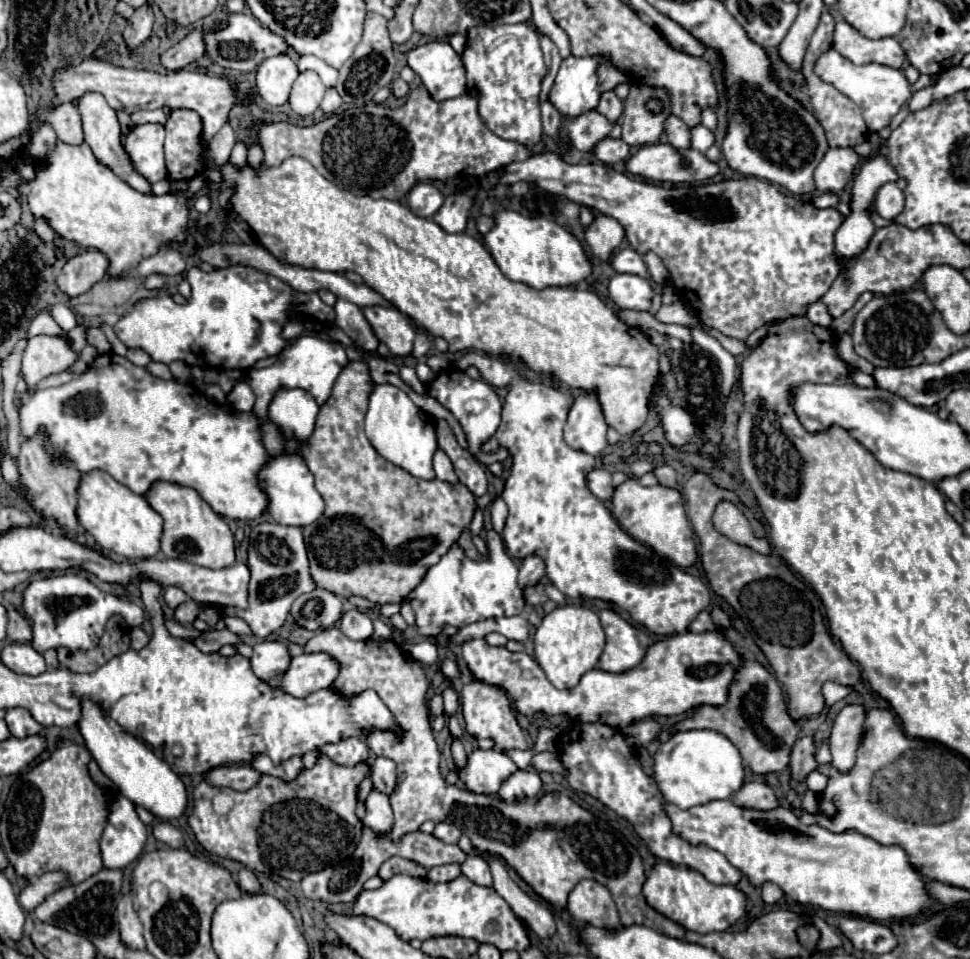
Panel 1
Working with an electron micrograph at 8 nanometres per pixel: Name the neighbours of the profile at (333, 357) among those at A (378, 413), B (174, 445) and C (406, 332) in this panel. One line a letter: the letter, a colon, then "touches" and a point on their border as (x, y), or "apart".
A: apart
B: touches (257, 416)
C: apart

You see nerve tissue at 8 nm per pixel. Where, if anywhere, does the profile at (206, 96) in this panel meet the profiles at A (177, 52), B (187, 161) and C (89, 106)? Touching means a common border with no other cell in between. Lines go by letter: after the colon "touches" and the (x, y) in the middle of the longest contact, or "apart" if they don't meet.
A: touches (180, 68)
B: touches (197, 114)
C: touches (102, 95)

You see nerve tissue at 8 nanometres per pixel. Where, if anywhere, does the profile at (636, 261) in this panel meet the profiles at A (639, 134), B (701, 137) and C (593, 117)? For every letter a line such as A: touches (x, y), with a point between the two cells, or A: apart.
A: apart
B: apart
C: apart

